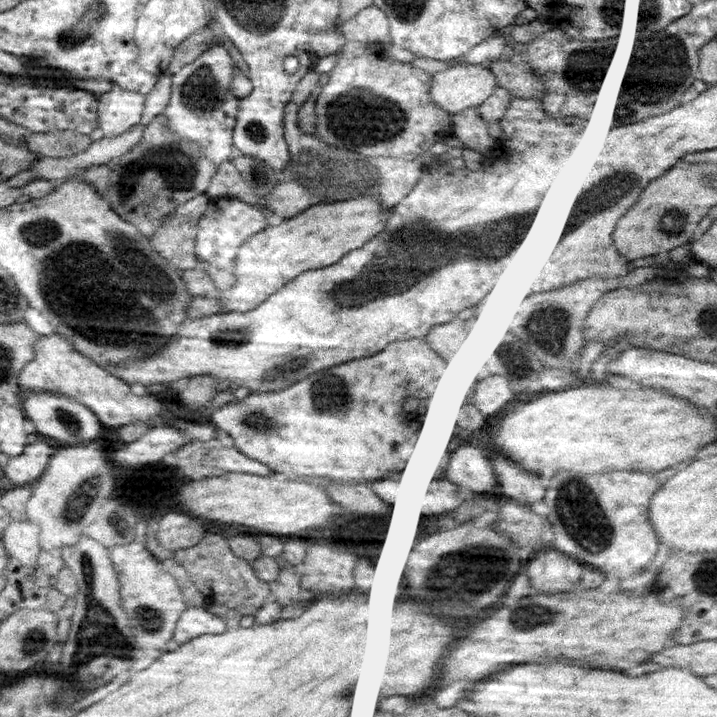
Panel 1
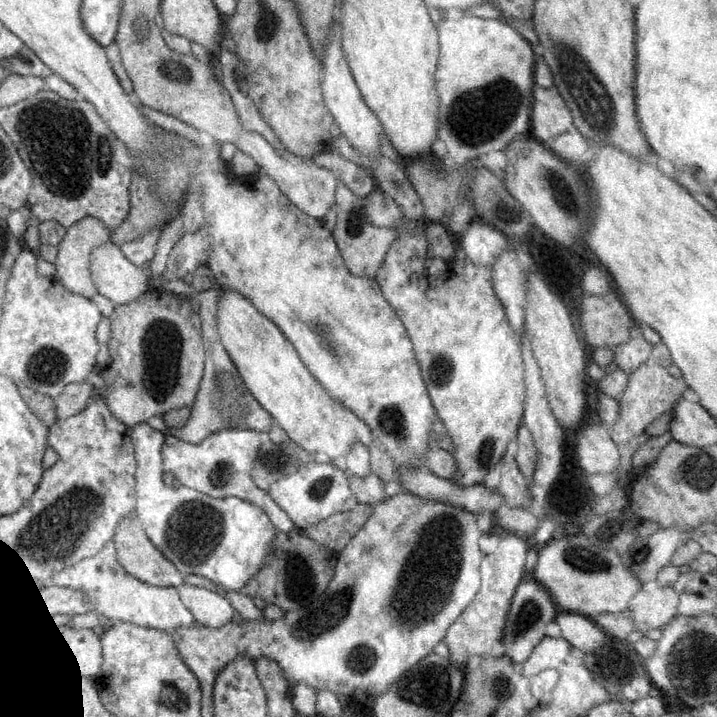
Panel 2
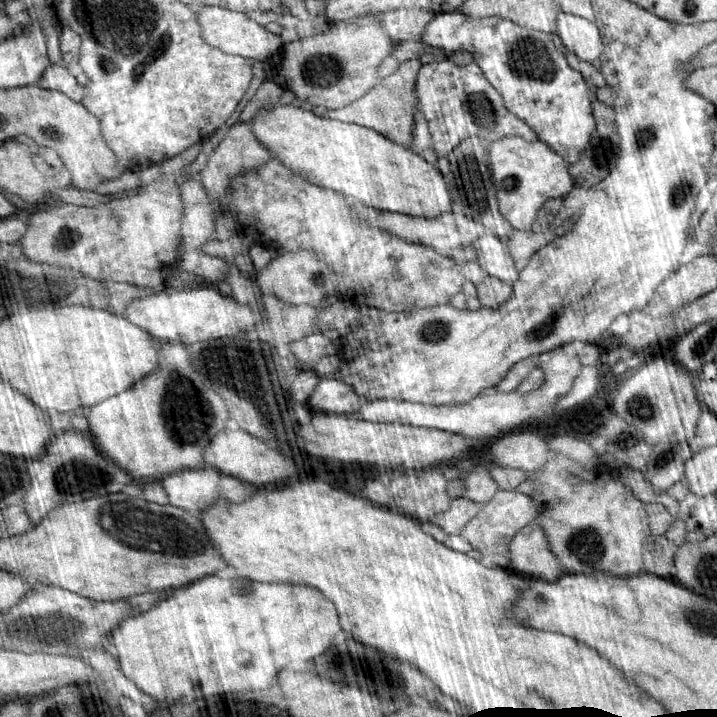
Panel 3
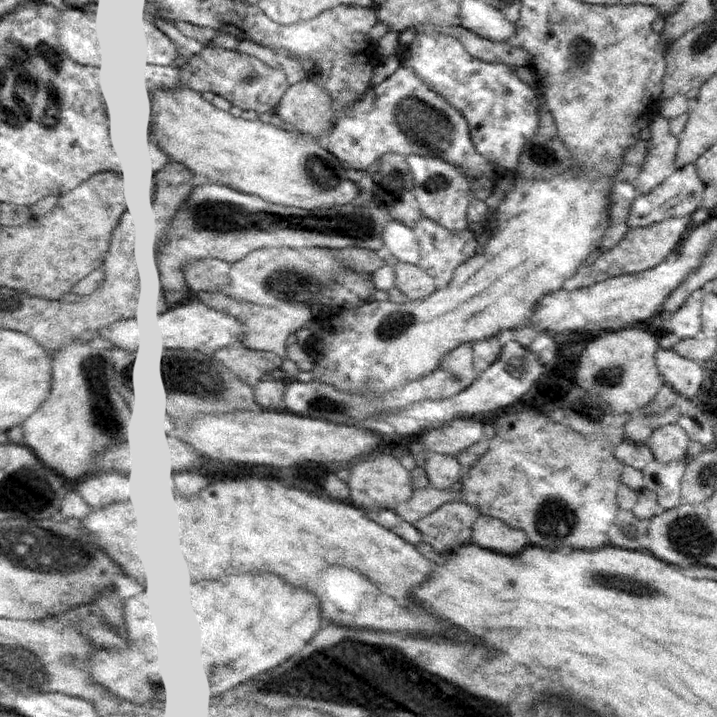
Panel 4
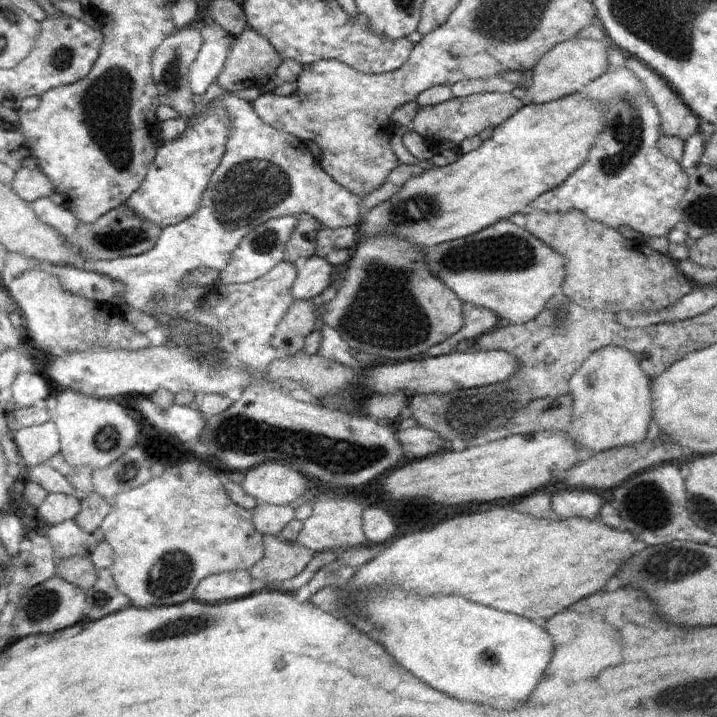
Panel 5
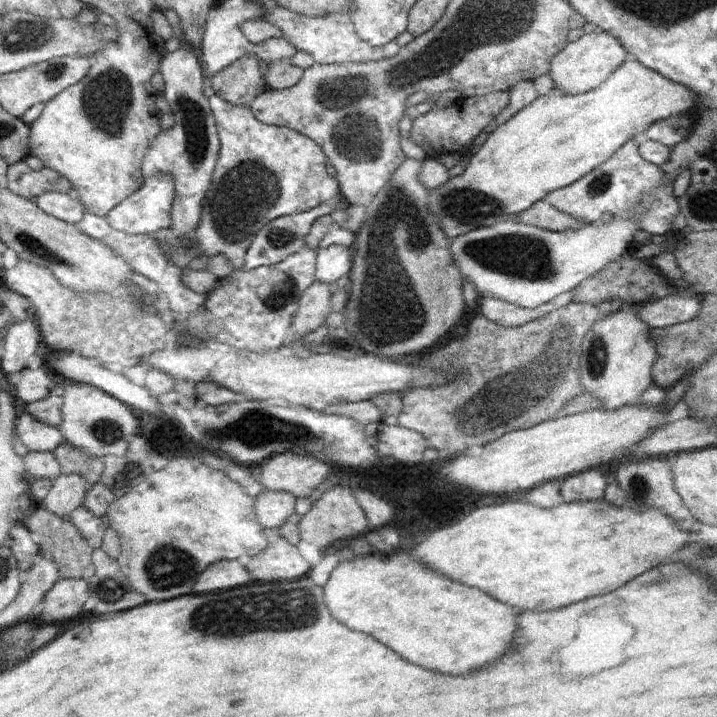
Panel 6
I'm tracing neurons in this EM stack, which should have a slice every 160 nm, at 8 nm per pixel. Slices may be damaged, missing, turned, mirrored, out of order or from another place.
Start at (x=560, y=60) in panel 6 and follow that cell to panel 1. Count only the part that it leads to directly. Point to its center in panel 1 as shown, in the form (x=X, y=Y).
(x=464, y=87)

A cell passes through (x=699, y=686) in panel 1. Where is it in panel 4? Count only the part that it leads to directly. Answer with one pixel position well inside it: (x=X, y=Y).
(x=221, y=633)

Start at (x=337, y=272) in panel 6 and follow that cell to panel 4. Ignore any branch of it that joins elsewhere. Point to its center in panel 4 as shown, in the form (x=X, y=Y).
(x=400, y=242)

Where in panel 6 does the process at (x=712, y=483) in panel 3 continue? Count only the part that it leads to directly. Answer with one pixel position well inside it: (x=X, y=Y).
(x=68, y=492)

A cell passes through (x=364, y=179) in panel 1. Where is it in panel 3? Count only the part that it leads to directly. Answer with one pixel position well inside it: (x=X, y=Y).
(x=388, y=109)

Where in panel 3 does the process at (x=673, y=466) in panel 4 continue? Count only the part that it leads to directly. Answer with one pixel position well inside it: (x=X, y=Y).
(x=700, y=516)

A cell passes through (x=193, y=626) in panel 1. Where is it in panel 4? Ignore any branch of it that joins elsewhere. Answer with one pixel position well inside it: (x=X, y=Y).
(x=491, y=535)

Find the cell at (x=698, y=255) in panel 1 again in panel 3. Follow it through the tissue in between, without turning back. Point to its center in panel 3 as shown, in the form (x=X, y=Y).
(x=8, y=167)

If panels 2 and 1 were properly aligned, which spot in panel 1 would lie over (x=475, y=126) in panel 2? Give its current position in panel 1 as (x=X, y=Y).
(x=565, y=485)

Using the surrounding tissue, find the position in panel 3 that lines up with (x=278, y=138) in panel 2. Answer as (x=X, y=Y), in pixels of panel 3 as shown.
(x=161, y=233)

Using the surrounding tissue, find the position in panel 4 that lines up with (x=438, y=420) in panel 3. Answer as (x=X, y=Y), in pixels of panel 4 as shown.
(x=392, y=420)

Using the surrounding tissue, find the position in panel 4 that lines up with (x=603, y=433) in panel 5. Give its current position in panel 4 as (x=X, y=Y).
(x=73, y=403)

